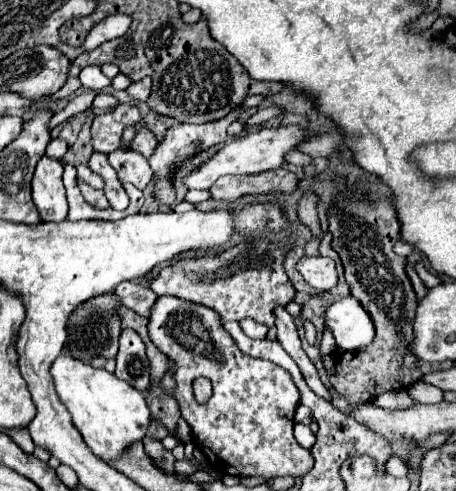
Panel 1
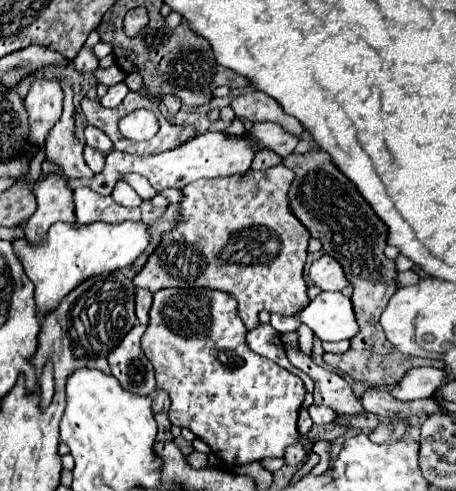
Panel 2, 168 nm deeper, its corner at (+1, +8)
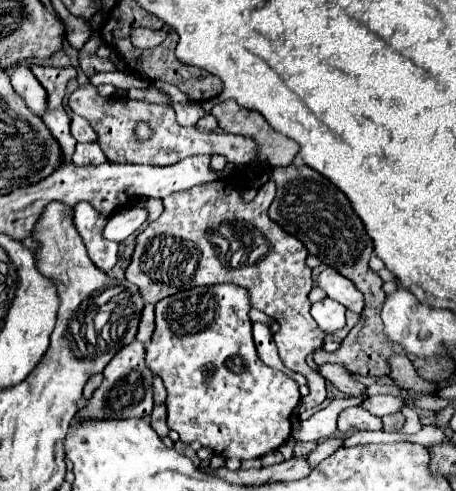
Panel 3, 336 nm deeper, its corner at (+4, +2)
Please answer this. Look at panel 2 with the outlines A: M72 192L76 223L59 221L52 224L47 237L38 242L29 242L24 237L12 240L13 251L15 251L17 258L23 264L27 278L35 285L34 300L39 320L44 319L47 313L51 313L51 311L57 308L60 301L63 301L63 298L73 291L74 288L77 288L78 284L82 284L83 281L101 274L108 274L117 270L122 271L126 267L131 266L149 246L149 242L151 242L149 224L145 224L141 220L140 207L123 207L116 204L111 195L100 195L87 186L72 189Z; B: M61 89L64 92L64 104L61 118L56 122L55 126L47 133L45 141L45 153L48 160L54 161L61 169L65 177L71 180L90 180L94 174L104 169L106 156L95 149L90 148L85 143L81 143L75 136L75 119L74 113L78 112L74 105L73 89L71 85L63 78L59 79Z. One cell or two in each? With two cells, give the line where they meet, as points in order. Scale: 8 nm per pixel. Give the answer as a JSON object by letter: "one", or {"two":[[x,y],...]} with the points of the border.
{"A":{"two":[[140,219],[122,219],[118,222],[98,220],[82,224],[76,223]]},"B":{"two":[[85,144],[83,146],[84,162],[94,173]]}}

